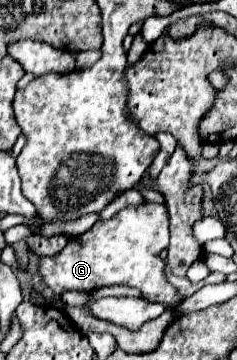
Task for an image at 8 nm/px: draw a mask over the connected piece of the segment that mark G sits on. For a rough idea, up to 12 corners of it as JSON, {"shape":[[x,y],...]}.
{"shape":[[167,205],[99,219],[37,269],[55,293],[141,289],[173,309]]}

